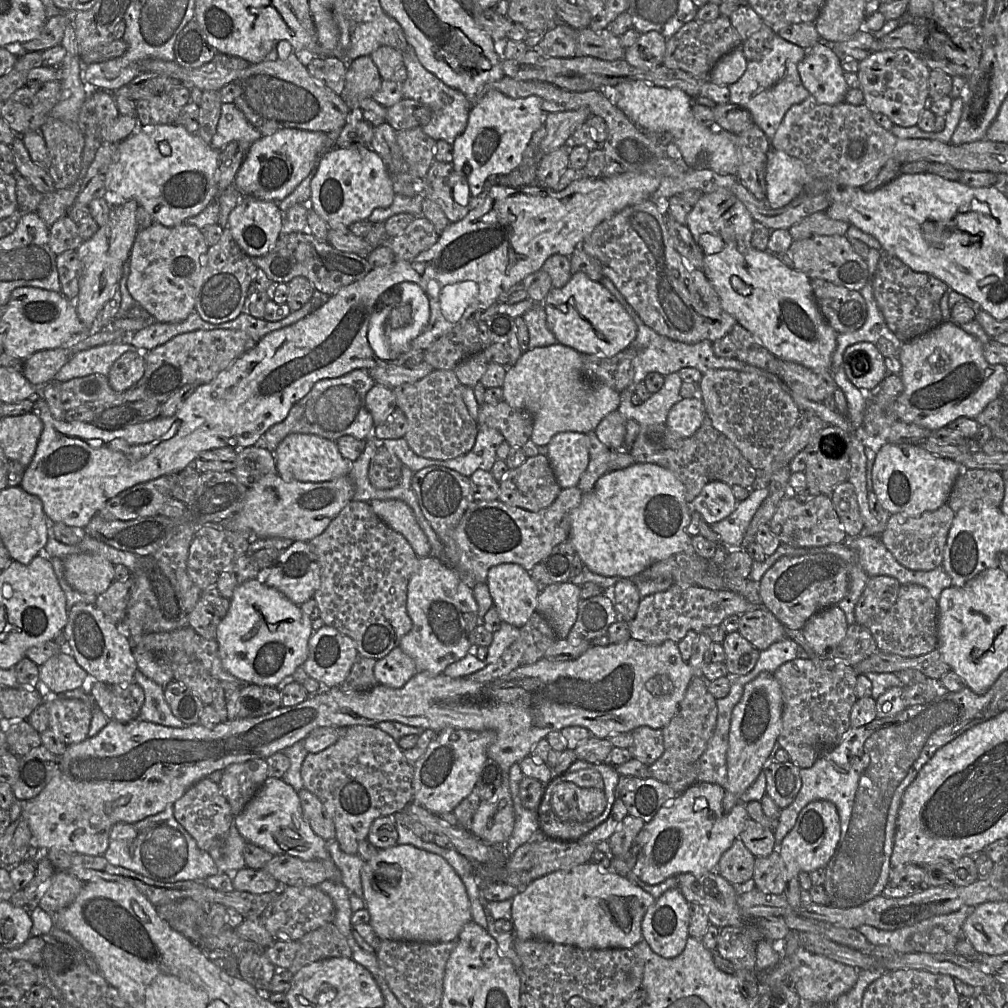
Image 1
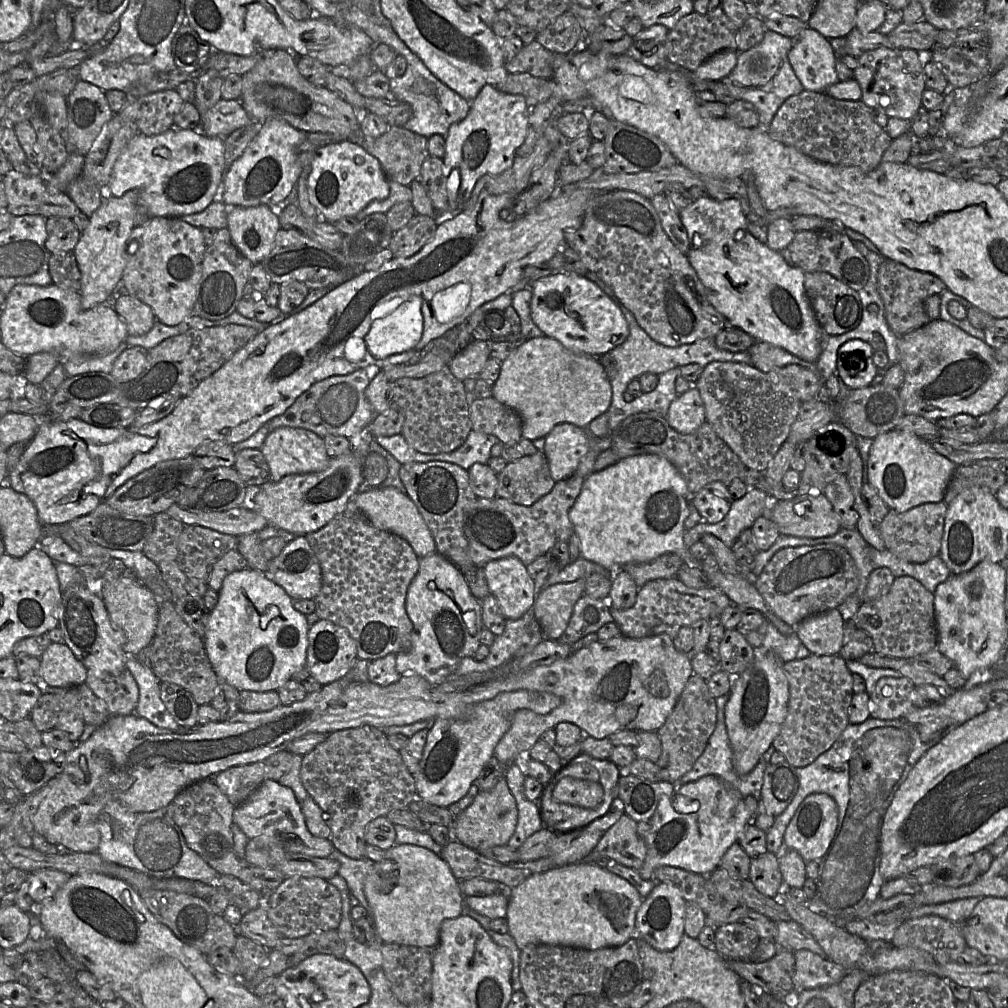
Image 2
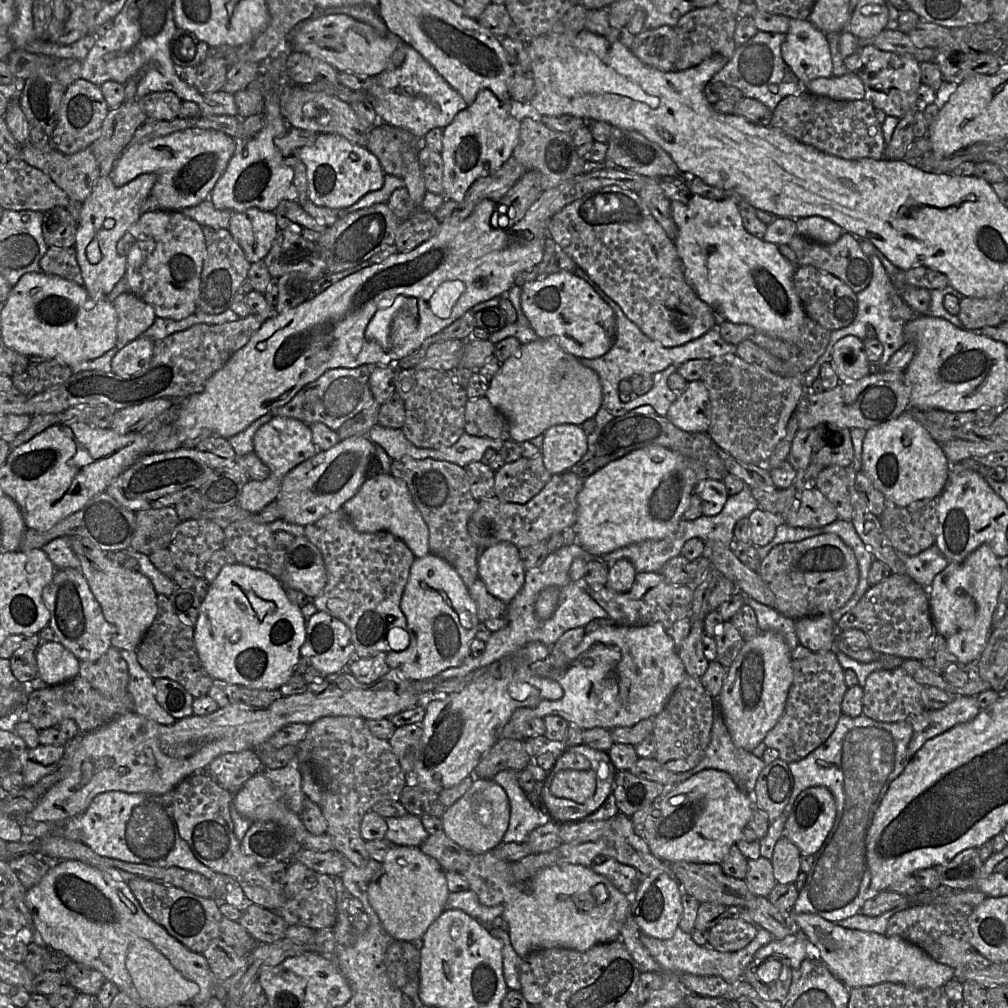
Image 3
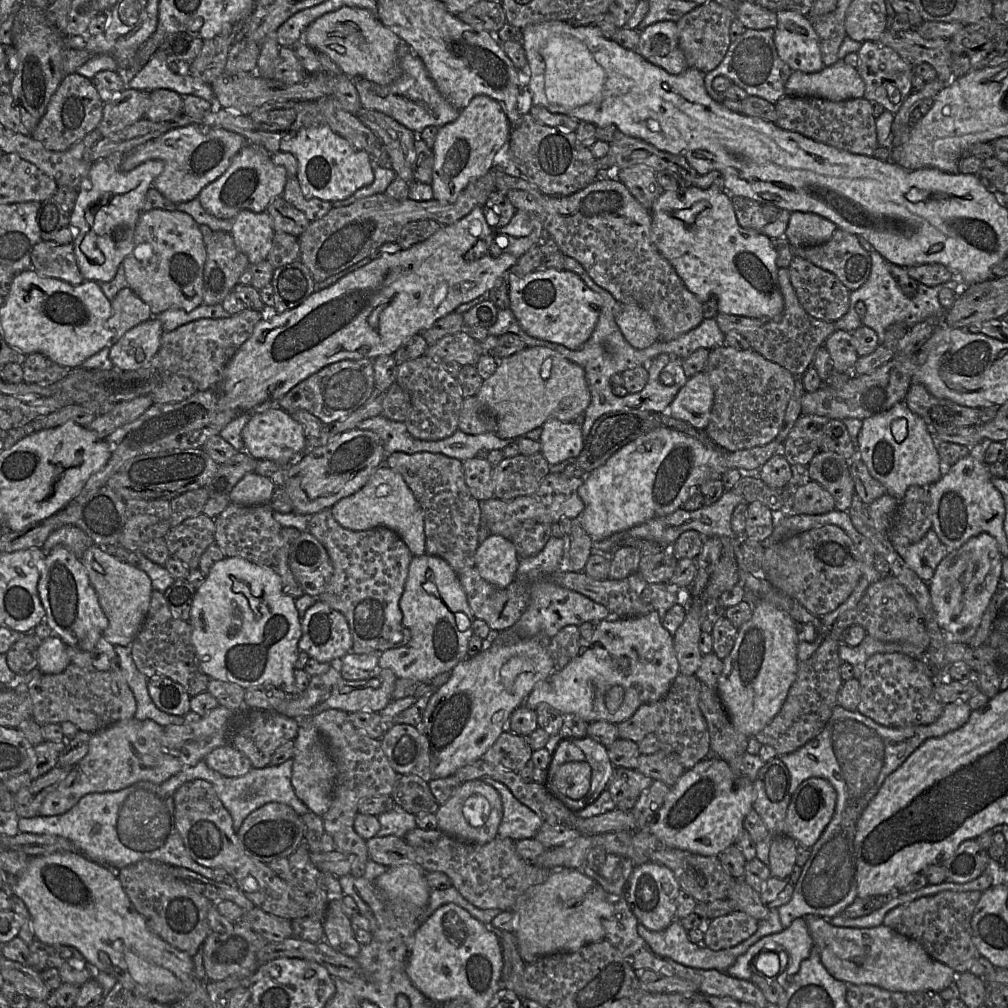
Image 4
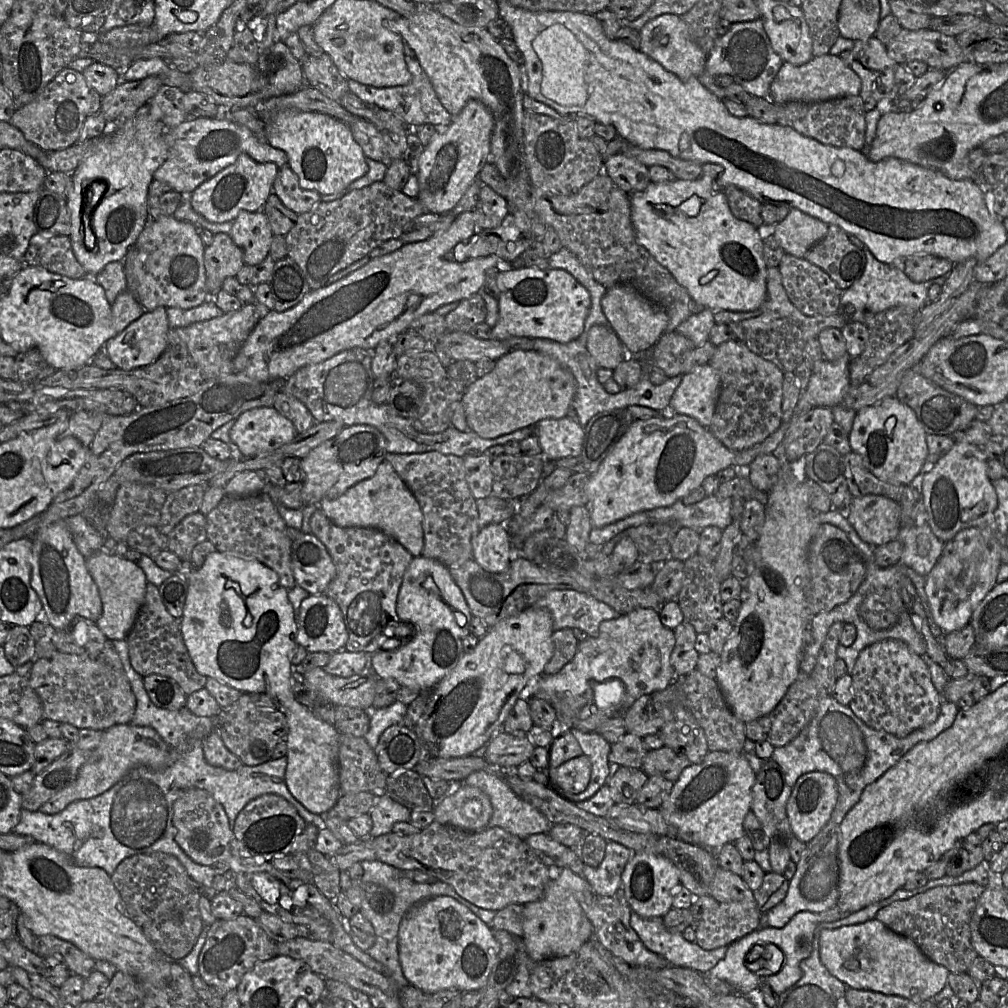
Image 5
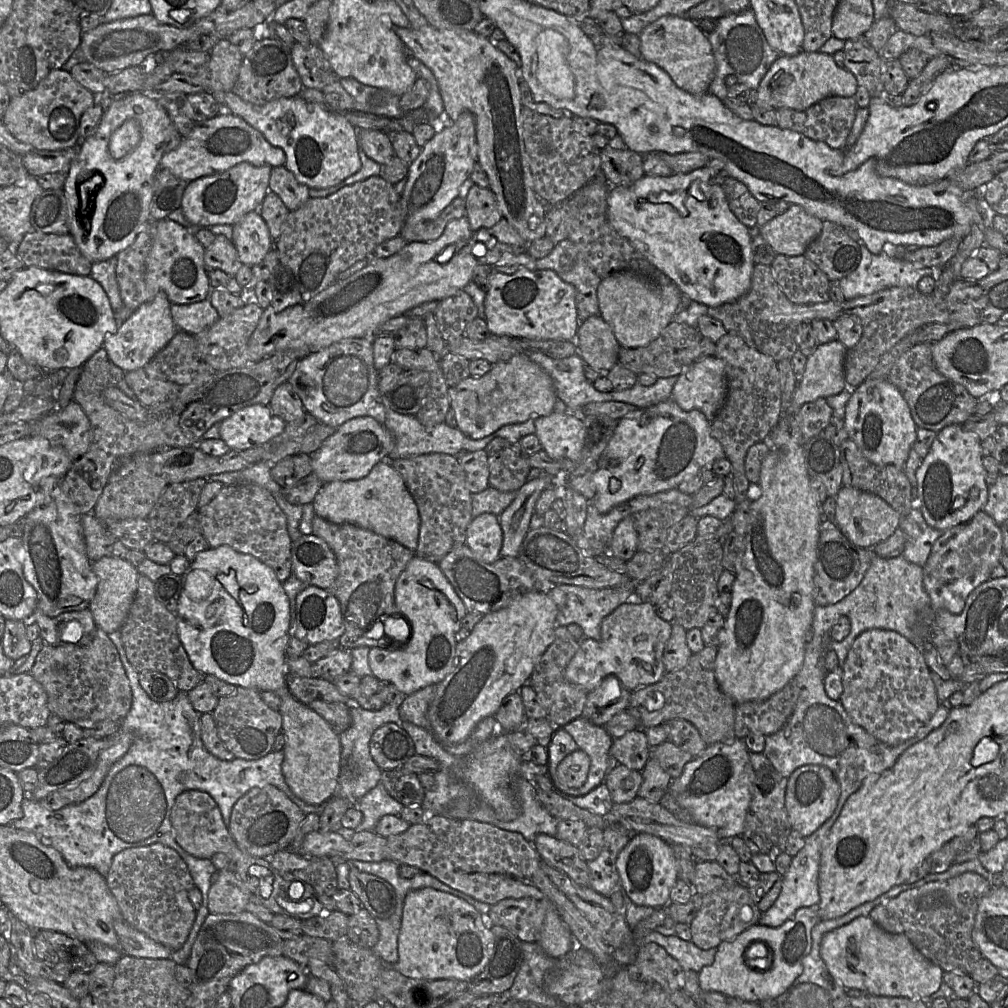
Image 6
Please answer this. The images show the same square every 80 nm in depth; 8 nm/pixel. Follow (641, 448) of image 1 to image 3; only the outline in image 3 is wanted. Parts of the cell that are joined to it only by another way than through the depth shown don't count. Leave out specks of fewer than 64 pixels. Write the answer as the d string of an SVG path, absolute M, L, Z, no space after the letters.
M643 405L614 417L602 428L592 458L596 467L601 469L635 450L659 445L682 454L688 460L689 466L696 475L697 484L707 479L722 481L729 472L713 443L715 442L708 432L687 433L672 424L666 416L656 414L651 406Z

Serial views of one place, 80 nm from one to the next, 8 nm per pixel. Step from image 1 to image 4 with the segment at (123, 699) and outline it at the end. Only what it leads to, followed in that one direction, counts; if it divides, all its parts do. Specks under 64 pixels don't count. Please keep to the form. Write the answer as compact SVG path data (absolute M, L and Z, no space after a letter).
M103 636L98 640L94 649L85 651L67 646L67 654L71 663L89 671L107 671L119 666L119 658L114 646Z

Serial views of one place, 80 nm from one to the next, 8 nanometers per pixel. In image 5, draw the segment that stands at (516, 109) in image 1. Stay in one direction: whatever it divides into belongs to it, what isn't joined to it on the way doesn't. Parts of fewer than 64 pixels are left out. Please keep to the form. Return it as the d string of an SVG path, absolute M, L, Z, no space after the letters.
M471 99L454 116L447 128L437 131L419 158L417 199L434 214L447 213L458 203L467 188L478 180L481 168L488 163L494 119L480 101Z

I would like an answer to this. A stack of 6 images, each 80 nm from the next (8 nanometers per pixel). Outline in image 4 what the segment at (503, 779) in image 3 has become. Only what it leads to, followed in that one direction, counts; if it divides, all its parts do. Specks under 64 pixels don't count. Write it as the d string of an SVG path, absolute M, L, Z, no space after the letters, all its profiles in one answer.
M483 777L482 780L495 788L501 796L503 816L498 828L498 836L514 841L535 838L544 823L543 819L521 803L502 782L490 777Z

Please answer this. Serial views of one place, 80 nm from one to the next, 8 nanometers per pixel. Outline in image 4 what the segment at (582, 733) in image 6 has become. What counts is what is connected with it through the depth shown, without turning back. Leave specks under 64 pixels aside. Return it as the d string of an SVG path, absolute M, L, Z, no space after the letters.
M585 736L583 738L572 739L572 741L583 751L586 761L591 766L592 779L590 790L583 798L571 799L561 794L554 786L553 780L548 779L548 776L546 777L545 785L566 807L573 812L578 812L595 802L601 793L608 788L615 767L609 758L607 747L593 738Z

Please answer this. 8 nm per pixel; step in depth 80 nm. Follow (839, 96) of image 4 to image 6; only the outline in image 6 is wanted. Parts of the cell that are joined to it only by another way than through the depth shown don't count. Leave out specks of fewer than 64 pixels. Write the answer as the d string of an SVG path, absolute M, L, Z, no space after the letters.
M801 51L792 56L780 55L773 62L757 90L752 93L752 102L762 108L804 111L830 96L854 97L857 88L855 76L847 69L838 67L832 55Z

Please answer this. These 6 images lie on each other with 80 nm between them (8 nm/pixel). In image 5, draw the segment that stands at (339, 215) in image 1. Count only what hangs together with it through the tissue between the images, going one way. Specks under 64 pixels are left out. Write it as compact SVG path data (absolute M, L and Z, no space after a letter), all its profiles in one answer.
M283 111L269 120L265 126L266 141L286 152L287 165L297 175L302 189L315 190L320 195L340 193L368 172L362 148L355 141L349 125L339 119L320 112Z

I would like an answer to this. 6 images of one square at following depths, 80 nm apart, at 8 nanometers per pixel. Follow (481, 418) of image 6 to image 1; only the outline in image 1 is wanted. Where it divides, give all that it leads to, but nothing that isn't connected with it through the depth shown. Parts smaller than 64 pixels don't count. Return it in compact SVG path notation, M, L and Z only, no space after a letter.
M556 343L524 351L513 366L507 368L502 386L503 400L512 408L528 412L533 419L530 440L547 446L554 435L572 431L594 432L601 420L616 411L620 393L601 384L587 382L583 375L583 354Z

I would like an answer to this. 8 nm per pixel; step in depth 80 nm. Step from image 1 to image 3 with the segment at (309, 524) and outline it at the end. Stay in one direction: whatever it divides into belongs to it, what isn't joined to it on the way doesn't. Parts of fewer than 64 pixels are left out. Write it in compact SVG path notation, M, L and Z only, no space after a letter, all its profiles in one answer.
M351 436L340 440L329 450L318 451L315 456L291 469L283 477L275 499L281 510L281 518L305 526L340 509L367 478L368 464L374 455L375 444L368 436Z

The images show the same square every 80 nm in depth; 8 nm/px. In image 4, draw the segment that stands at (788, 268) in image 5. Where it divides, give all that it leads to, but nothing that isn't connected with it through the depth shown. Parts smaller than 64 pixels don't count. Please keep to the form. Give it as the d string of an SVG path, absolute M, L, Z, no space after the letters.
M794 256L789 266L790 281L804 311L819 320L837 321L850 309L851 291L832 273Z

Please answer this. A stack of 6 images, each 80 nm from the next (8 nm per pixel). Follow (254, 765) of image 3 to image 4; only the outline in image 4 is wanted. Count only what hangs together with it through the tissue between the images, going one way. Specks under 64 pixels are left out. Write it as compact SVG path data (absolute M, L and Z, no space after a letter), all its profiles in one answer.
M229 743L212 750L205 762L209 768L226 777L243 776L253 768L248 757Z

